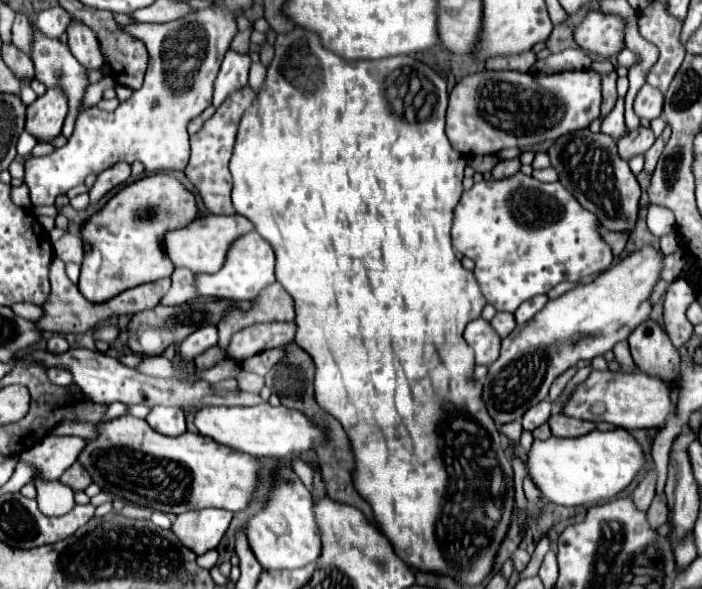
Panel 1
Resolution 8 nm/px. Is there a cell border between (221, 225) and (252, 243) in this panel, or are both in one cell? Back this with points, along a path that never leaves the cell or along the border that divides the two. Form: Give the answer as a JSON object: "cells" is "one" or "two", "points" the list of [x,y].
{"cells":"two","points":[[193,274],[216,273],[216,271],[219,271],[224,266],[228,251],[232,248],[232,245],[240,237],[255,230]]}

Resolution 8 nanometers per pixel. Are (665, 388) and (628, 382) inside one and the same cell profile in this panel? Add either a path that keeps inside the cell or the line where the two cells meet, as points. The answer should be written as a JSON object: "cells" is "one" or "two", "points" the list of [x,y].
{"cells":"one","points":[[647,392]]}

